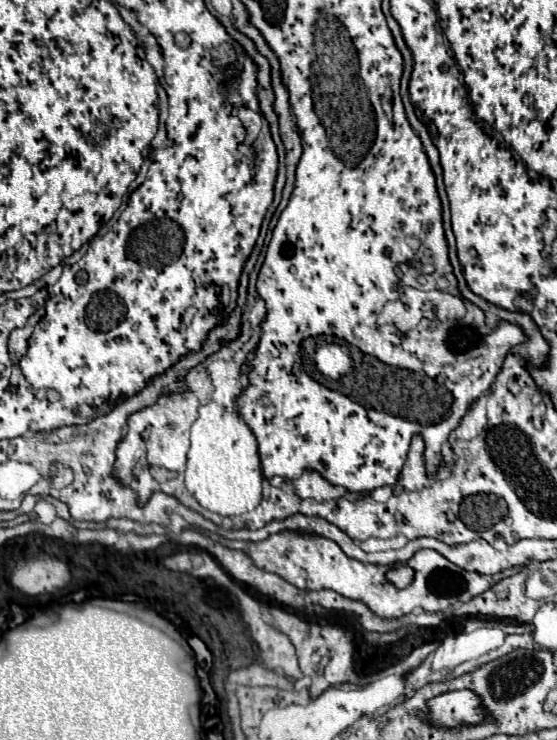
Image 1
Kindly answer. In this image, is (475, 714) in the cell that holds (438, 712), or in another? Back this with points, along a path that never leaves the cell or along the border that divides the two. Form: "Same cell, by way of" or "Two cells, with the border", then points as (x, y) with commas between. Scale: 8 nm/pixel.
Same cell, by way of (452, 702)

